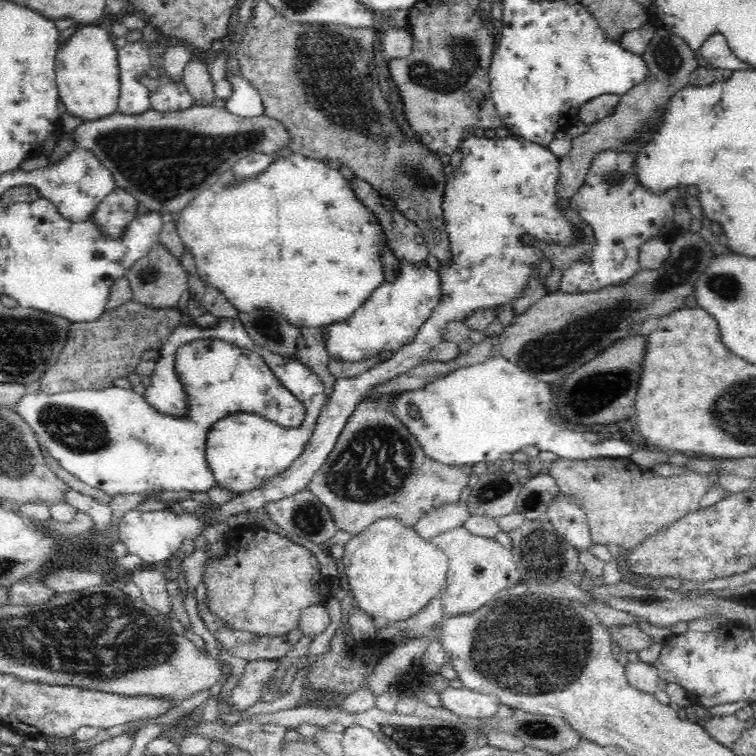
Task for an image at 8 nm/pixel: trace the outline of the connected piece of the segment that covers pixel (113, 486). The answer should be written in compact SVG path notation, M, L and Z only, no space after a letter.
M194 339L188 344L180 346L178 348L175 356L175 371L177 372L180 382L185 388L185 393L187 394L188 406L187 413L185 417L173 417L172 415L166 415L160 413L156 407L150 405L146 401L146 397L143 394L138 394L130 388L120 388L116 385L103 388L100 390L88 389L88 390L73 390L73 391L62 391L58 394L46 394L44 391L40 390L39 393L35 393L33 388L24 394L20 398L20 402L14 406L14 411L18 412L18 415L22 417L22 420L35 432L39 441L42 444L50 456L58 461L58 464L79 478L82 482L92 486L92 488L97 488L98 490L104 491L106 494L116 496L118 494L145 494L146 492L162 493L163 491L190 491L192 494L194 492L208 492L213 486L217 486L216 479L210 470L207 463L206 453L204 446L206 444L206 437L210 426L212 426L216 421L223 419L225 416L234 413L256 413L260 416L266 417L284 428L294 428L300 426L302 421L305 419L305 406L294 396L279 380L276 375L270 370L270 367L266 364L266 361L257 353L247 348L240 348L239 346L233 345L232 343L220 340L220 339Z

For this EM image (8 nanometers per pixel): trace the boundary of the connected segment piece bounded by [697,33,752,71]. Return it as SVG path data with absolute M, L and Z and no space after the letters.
M714 33L704 42L698 54L704 57L704 60L714 69L723 68L723 70L739 70L752 68L748 63L743 63L736 57L728 47L726 37L720 33Z

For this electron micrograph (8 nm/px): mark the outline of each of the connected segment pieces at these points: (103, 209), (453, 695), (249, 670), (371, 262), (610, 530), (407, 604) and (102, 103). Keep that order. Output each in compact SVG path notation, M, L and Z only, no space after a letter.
M115 187L96 207L94 221L100 225L104 233L110 237L121 239L123 230L134 220L136 214L136 199L122 188Z
M448 687L439 693L443 708L462 718L489 718L496 714L501 702L494 694L482 694L462 687Z
M277 659L249 661L231 692L231 710L240 712L256 704L263 694L263 684L274 677L276 667Z
M293 153L287 158L275 157L274 161L262 174L254 178L233 178L233 171L223 172L218 180L208 189L197 194L180 212L177 229L183 246L190 250L195 260L197 275L208 285L217 289L226 297L239 312L252 312L264 308L275 313L280 312L294 326L318 328L345 321L355 310L358 310L365 300L373 294L378 286L385 281L381 261L381 250L388 247L387 237L383 228L371 210L359 199L351 187L351 182L344 178L338 169L332 169L322 160Z
M627 457L559 458L548 463L545 469L556 479L560 492L572 498L585 513L593 543L616 544L623 552L638 548L651 535L698 511L703 496L714 489L719 476L718 473L685 471L662 477Z
M382 518L374 522L371 526L368 526L361 534L358 534L358 536L353 536L352 540L345 545L343 562L346 575L348 576L349 588L353 593L354 605L364 610L364 612L368 613L378 623L406 620L418 614L434 597L438 597L441 594L449 570L449 559L442 550L434 545L431 540L425 540L419 536L414 527L403 526L402 522L399 522L396 518Z
M84 26L58 50L55 72L60 98L67 112L84 122L104 118L118 110L121 85L116 42L104 28Z

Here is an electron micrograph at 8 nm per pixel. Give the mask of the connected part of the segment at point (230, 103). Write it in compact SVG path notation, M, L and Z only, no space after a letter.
M225 76L232 85L232 95L225 101L225 109L242 118L264 115L262 97L244 76Z

